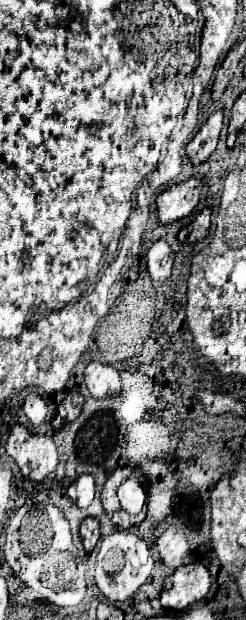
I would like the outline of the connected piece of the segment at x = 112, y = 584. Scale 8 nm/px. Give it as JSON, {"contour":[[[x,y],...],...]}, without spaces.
{"contour":[[[120,530],[106,536],[100,544],[100,552],[96,558],[96,586],[110,602],[114,604],[124,602],[132,598],[138,592],[138,588],[148,580],[152,568],[154,568],[154,558],[150,546],[140,536]]]}

